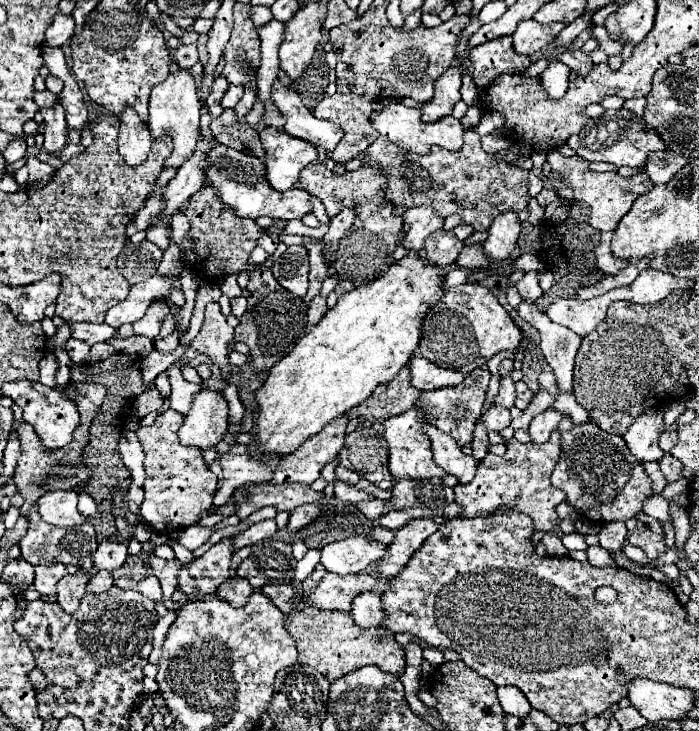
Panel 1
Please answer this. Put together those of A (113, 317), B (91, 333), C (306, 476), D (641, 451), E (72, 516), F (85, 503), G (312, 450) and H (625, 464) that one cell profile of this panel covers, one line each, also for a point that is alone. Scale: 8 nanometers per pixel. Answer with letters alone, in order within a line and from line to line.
A
B
C G
D
E
F
H

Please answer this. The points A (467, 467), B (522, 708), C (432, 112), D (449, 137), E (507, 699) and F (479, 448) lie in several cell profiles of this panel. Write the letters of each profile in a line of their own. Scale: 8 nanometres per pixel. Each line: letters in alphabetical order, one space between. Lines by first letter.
A
B E
C
D
F

